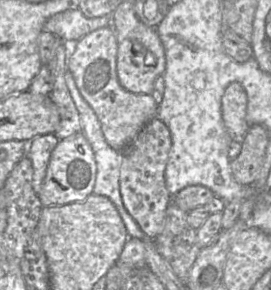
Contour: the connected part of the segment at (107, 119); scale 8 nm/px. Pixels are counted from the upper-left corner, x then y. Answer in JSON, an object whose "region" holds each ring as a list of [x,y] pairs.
{"region":[[[111,26],[85,35],[72,44],[67,69],[87,103],[97,115],[104,137],[111,148],[122,151],[145,124],[157,117],[159,104],[151,94],[135,94],[125,90],[117,76],[118,44]]]}

